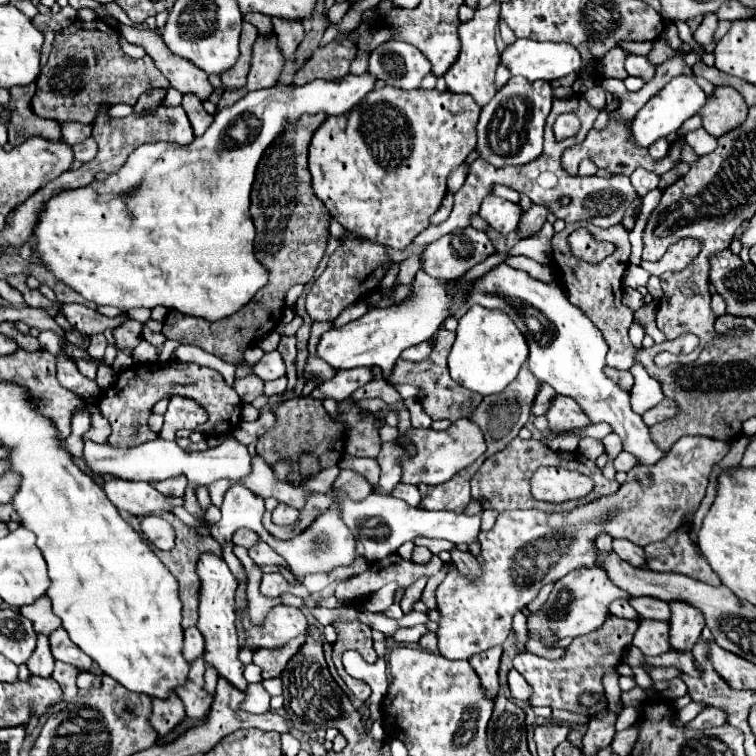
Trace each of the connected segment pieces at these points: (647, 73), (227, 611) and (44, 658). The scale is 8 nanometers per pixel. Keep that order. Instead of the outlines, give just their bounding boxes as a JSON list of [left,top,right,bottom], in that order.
[[626,55,656,83],[196,551,246,691],[28,635,54,677]]

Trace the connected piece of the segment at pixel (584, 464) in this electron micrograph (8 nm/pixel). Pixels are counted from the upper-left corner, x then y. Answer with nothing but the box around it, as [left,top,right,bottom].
[472,437,610,513]

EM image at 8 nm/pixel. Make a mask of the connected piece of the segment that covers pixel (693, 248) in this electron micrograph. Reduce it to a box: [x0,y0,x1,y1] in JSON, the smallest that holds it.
[640,239,700,275]

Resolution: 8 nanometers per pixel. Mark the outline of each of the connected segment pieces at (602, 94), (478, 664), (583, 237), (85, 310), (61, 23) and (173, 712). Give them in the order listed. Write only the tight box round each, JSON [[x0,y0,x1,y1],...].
[[584,85,606,109],[468,647,502,695],[568,227,612,263],[60,305,126,335],[32,5,78,65],[150,691,186,735]]

